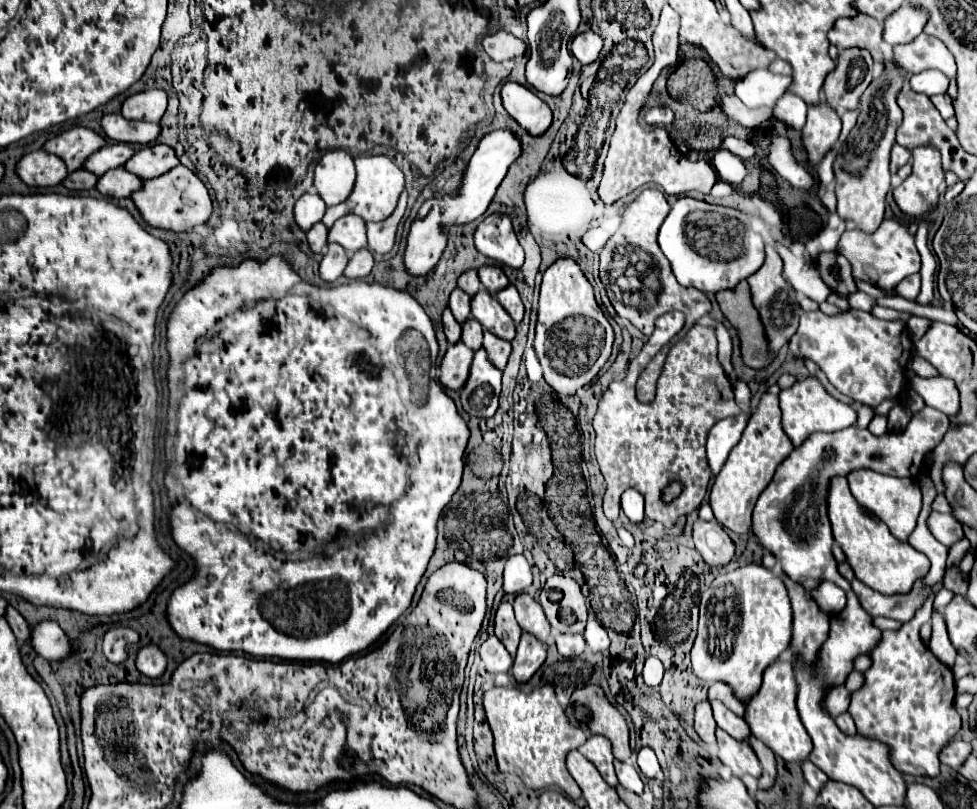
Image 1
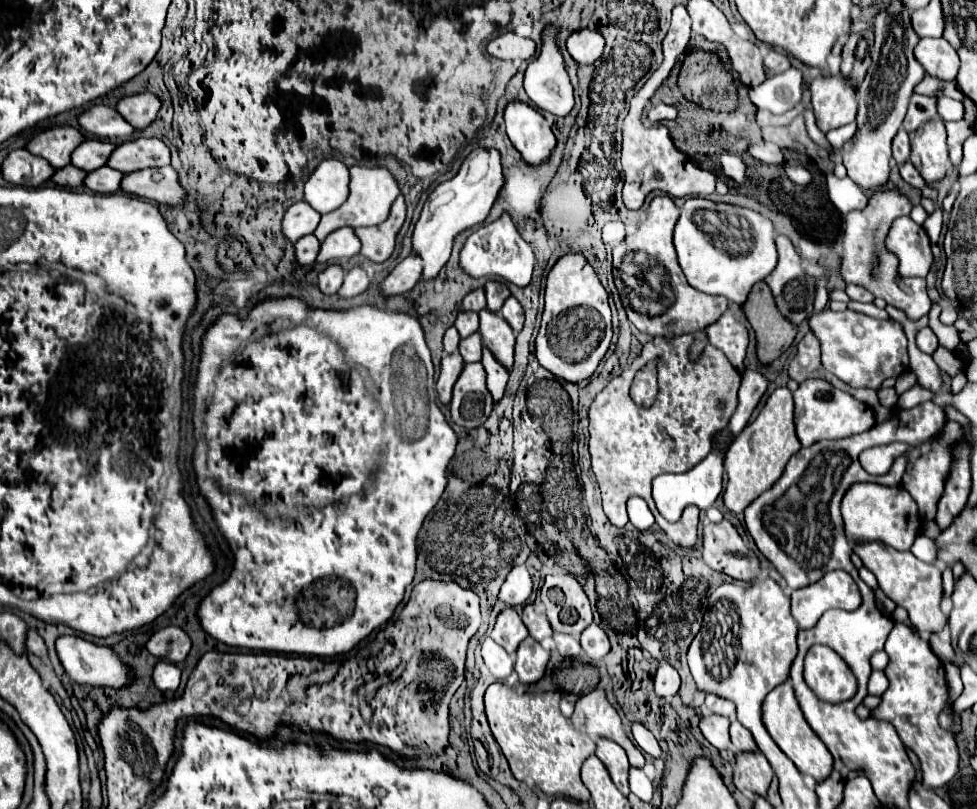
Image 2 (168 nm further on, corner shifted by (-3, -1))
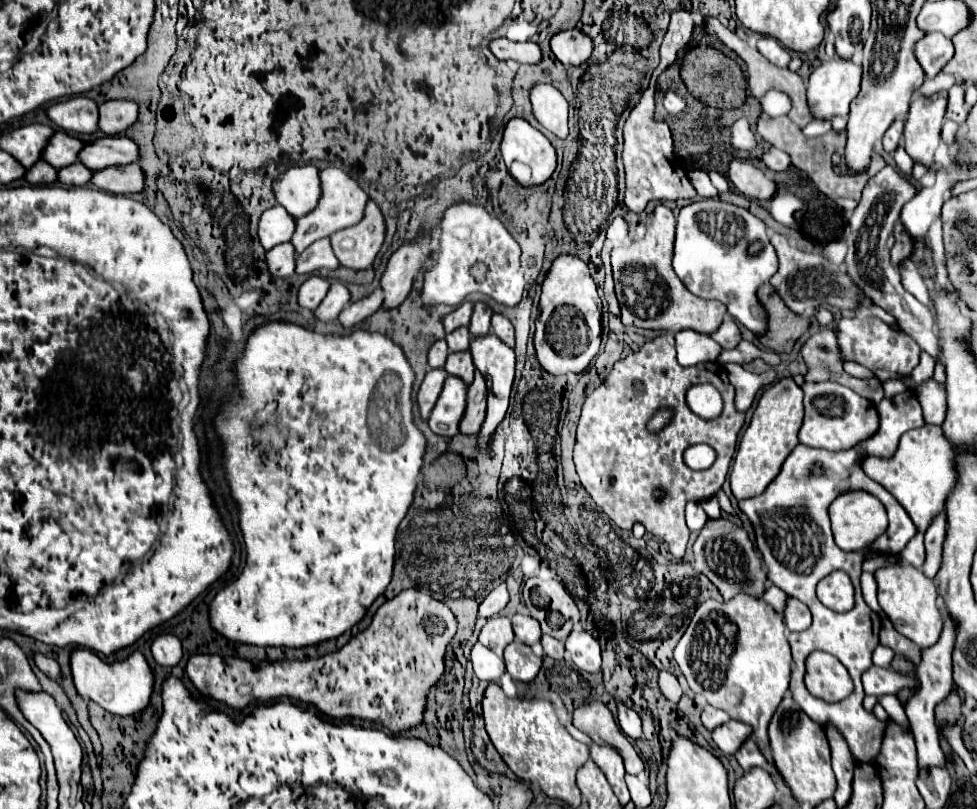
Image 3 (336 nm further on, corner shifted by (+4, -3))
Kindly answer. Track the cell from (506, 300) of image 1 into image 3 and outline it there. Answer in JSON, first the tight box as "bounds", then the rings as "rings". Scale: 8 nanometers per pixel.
{"bounds":[492,314,514,348],"rings":[[[500,314],[492,316],[492,334],[498,336],[510,348],[514,348],[514,328],[504,316],[500,316]]]}

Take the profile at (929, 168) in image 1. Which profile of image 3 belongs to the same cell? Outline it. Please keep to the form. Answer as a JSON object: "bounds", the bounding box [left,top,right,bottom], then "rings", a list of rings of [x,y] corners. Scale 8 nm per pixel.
{"bounds":[904,92,948,166],"rings":[[[948,92],[918,96],[912,100],[904,128],[904,146],[912,160],[932,166],[934,152],[940,144],[946,102]]]}

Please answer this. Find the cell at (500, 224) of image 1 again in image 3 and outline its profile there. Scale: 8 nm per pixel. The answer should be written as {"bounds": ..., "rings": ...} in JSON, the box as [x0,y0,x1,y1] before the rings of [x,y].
{"bounds":[420,202,526,308],"rings":[[[456,202],[446,208],[438,228],[440,252],[434,264],[424,270],[424,286],[420,294],[424,306],[458,306],[472,292],[482,292],[508,308],[520,304],[526,284],[520,270],[520,246],[496,216],[488,214],[482,204]]]}

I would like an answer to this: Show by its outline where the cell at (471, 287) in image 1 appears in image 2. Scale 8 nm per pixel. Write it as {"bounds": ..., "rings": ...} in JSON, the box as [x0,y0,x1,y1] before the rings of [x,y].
{"bounds":[463,288,485,310],"rings":[[[475,288],[473,292],[469,292],[465,298],[463,298],[463,310],[483,310],[485,308],[485,290],[483,288]]]}

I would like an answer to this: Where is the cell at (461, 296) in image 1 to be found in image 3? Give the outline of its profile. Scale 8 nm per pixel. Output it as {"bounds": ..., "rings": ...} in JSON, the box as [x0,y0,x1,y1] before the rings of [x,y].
{"bounds":[446,328,470,352],"rings":[[[458,328],[456,332],[450,332],[446,336],[448,348],[450,352],[464,352],[470,348],[470,336],[468,336],[468,328]]]}

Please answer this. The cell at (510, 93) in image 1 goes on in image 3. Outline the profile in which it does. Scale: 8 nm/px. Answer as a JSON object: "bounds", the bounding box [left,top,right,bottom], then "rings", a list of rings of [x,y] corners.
{"bounds":[500,118,556,184],"rings":[[[512,118],[504,126],[504,136],[500,144],[502,158],[506,166],[514,160],[524,162],[532,168],[532,184],[544,184],[556,170],[556,150],[550,140],[530,126],[524,118]]]}

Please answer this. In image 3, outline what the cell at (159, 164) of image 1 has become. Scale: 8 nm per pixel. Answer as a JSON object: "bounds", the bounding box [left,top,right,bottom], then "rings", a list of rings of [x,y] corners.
{"bounds":[78,136,138,172],"rings":[[[104,136],[88,140],[78,152],[78,160],[92,172],[116,164],[132,164],[138,160],[138,146],[124,136]]]}

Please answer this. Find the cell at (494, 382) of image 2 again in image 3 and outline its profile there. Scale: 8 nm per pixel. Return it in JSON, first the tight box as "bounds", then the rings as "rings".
{"bounds":[460,372,486,434],"rings":[[[476,372],[474,382],[468,386],[466,394],[466,412],[460,420],[460,434],[476,434],[480,430],[480,422],[484,422],[484,396],[486,396],[486,384],[480,372]]]}

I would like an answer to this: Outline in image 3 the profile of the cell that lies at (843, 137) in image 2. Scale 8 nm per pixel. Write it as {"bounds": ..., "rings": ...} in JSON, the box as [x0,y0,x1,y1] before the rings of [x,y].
{"bounds":[802,120,830,138],"rings":[[[814,120],[814,122],[810,122],[808,126],[804,126],[802,128],[802,132],[808,136],[808,138],[816,138],[816,136],[822,136],[822,134],[826,134],[826,132],[830,132],[830,122],[828,120]]]}

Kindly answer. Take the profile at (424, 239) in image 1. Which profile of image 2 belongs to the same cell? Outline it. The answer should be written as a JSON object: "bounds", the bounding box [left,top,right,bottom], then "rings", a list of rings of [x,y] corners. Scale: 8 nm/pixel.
{"bounds":[381,254,423,296],"rings":[[[411,254],[389,272],[389,276],[381,284],[381,290],[385,296],[405,294],[421,280],[421,276],[423,276],[423,262],[419,256]]]}

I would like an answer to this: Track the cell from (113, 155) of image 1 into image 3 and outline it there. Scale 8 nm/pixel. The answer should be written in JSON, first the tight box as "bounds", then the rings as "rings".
{"bounds":[40,130,84,168],"rings":[[[56,130],[50,136],[50,140],[48,140],[44,152],[40,154],[40,158],[44,162],[48,162],[50,166],[54,166],[54,168],[64,168],[64,166],[76,162],[76,152],[82,146],[84,146],[82,140],[70,136],[66,132],[62,132],[62,130]]]}

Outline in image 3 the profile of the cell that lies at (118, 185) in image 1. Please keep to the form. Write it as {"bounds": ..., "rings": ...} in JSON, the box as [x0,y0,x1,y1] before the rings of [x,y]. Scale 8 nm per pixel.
{"bounds":[58,164,92,186],"rings":[[[70,164],[58,170],[58,182],[66,186],[88,186],[88,180],[92,178],[92,170],[84,168],[84,164]]]}

